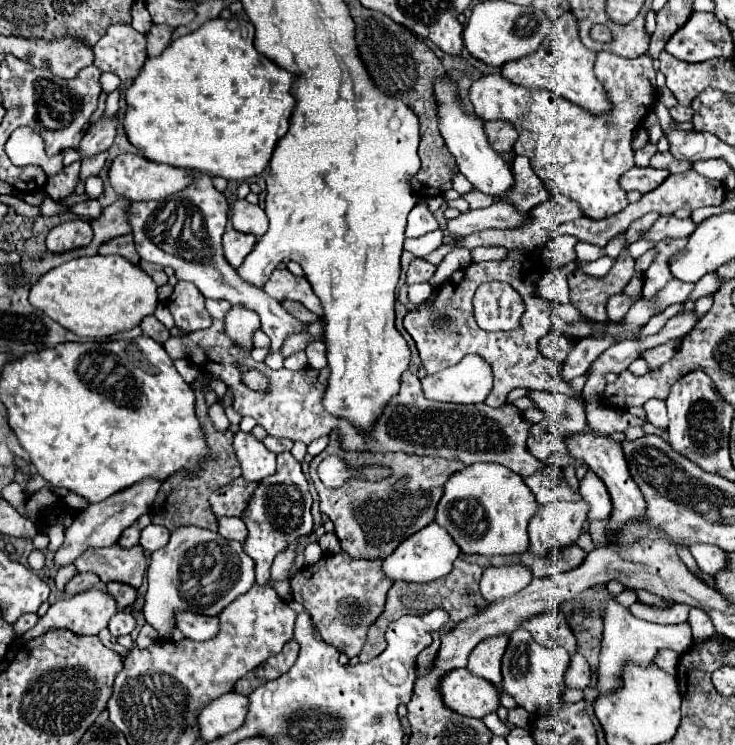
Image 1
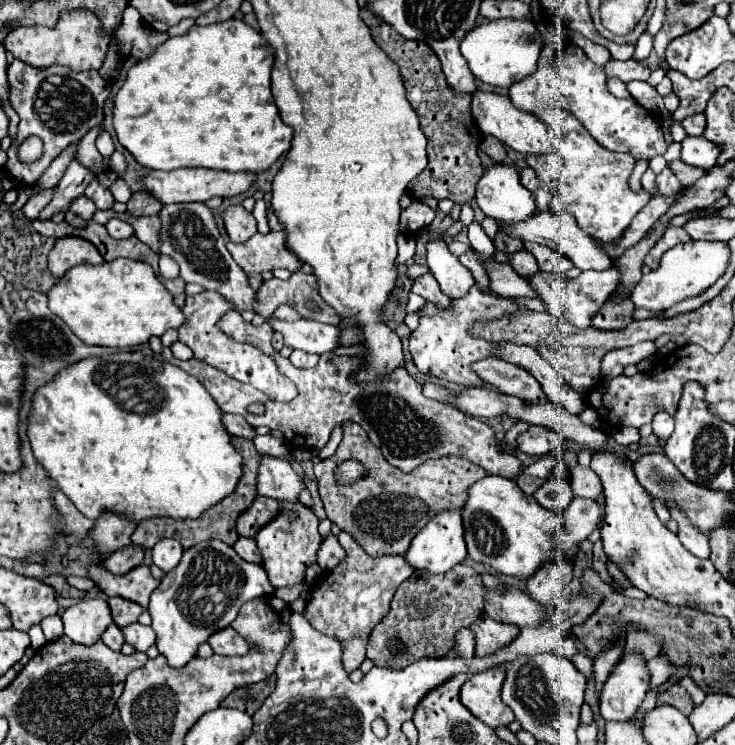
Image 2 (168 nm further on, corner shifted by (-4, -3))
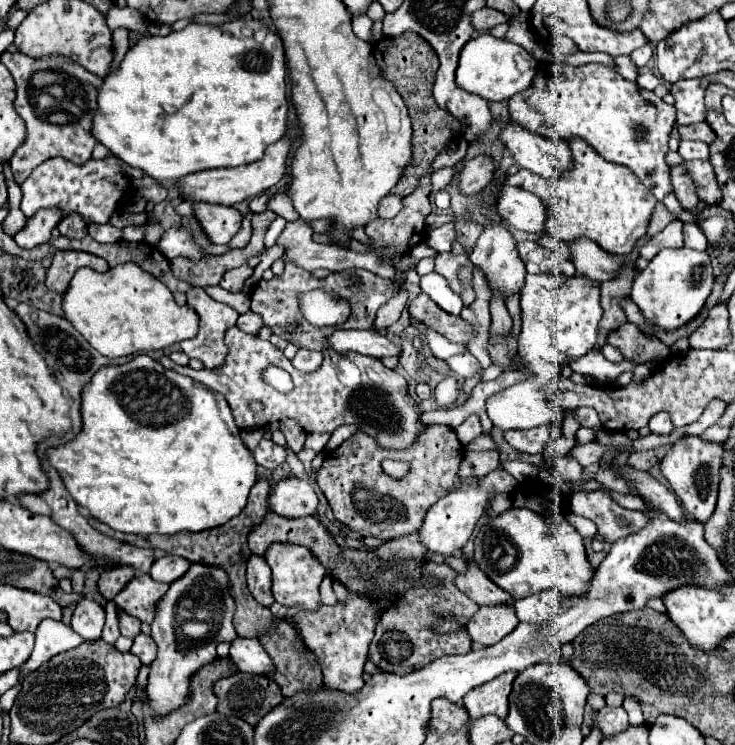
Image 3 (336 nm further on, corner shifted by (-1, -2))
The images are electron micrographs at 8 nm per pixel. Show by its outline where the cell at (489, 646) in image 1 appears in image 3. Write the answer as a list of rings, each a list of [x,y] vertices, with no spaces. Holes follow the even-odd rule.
[[[513,604],[481,606],[467,622],[467,632],[471,634],[475,646],[493,646],[511,634],[517,624],[519,620],[515,616]]]

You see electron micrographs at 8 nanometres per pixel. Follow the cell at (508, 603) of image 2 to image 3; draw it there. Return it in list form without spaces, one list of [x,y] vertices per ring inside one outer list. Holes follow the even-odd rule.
[[[467,560],[467,570],[465,572],[457,572],[455,578],[455,586],[467,594],[473,602],[477,602],[479,606],[487,606],[487,604],[513,604],[513,598],[503,592],[497,584],[493,584],[473,560]]]

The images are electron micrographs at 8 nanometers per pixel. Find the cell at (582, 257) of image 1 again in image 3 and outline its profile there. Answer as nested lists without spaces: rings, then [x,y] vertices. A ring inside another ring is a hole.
[[[577,240],[575,244],[567,246],[571,250],[571,262],[577,268],[577,274],[583,274],[595,282],[617,278],[625,266],[631,266],[635,274],[639,272],[635,260],[631,260],[629,256],[611,256],[591,240]]]

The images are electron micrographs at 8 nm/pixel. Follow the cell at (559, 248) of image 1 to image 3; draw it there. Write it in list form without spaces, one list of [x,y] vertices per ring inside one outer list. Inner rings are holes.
[[[521,242],[519,244],[519,256],[527,268],[527,274],[539,274],[547,272],[553,266],[553,254],[549,248],[537,244],[537,242]]]

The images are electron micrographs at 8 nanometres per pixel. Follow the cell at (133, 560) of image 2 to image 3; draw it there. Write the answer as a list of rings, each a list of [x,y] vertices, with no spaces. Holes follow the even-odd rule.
[[[117,566],[117,568],[109,568],[101,574],[99,578],[99,592],[101,596],[111,602],[115,598],[115,594],[119,594],[127,582],[133,578],[133,568],[131,566]]]

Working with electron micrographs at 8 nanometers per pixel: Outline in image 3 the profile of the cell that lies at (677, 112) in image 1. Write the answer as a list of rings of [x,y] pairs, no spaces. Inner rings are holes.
[[[707,122],[679,126],[679,136],[681,140],[701,140],[705,144],[711,144],[715,140],[715,132],[709,128]]]

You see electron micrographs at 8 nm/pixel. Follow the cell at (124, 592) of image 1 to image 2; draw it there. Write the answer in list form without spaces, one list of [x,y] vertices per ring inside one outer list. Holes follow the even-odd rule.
[[[110,597],[108,605],[112,609],[112,617],[118,627],[126,627],[126,625],[138,621],[138,617],[146,611],[146,609],[142,609],[142,605],[134,605],[134,601],[126,601],[122,597]]]

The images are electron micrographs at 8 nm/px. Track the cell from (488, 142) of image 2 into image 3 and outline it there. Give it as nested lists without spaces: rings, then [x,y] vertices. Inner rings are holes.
[[[477,156],[473,160],[467,160],[463,170],[459,172],[459,192],[463,196],[473,196],[479,190],[483,190],[485,184],[489,184],[493,176],[493,162],[489,156]]]

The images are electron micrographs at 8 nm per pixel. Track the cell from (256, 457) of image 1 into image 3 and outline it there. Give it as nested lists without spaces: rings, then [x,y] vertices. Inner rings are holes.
[[[301,478],[273,482],[273,496],[269,498],[269,506],[283,518],[311,516],[317,510],[317,502],[319,500],[313,486]]]

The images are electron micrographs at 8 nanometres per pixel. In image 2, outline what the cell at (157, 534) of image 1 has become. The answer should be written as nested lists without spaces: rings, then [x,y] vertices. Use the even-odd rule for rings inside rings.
[[[176,539],[158,541],[158,545],[154,545],[154,549],[152,549],[154,565],[158,565],[164,573],[174,569],[178,565],[180,557],[182,557],[182,545]]]

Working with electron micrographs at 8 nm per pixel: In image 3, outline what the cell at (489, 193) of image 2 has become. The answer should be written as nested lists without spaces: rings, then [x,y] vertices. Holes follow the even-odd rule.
[[[505,184],[499,194],[497,212],[501,218],[523,232],[545,232],[547,224],[547,206],[543,200],[531,192],[525,192],[523,188],[515,188]]]

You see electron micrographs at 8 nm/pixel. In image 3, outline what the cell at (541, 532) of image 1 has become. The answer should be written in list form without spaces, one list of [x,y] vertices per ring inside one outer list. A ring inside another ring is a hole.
[[[543,590],[539,594],[515,602],[515,612],[519,622],[527,622],[535,626],[545,624],[547,620],[551,620],[551,616],[557,616],[559,608],[561,608],[561,598],[555,590],[553,592]]]

